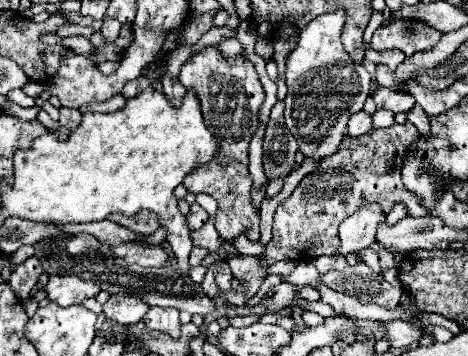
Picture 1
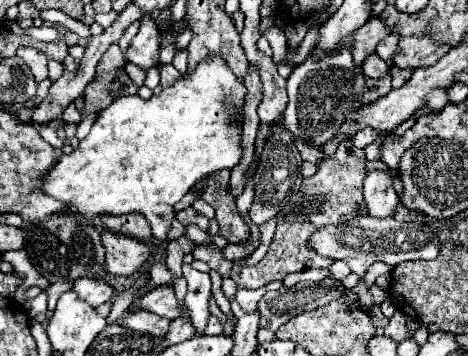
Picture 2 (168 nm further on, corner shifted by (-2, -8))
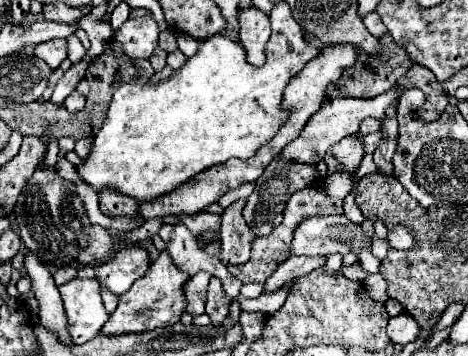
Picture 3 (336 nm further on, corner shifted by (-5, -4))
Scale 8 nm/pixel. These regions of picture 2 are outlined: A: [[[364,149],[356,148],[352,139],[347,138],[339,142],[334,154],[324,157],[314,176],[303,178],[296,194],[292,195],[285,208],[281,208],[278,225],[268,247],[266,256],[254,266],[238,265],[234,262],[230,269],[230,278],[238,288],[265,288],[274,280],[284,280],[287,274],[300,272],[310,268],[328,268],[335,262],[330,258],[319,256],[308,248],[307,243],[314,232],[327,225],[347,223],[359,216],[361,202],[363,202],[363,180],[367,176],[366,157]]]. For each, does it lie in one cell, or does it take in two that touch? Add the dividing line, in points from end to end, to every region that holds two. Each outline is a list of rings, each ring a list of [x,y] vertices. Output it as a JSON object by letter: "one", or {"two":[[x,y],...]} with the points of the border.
{"A":"one"}

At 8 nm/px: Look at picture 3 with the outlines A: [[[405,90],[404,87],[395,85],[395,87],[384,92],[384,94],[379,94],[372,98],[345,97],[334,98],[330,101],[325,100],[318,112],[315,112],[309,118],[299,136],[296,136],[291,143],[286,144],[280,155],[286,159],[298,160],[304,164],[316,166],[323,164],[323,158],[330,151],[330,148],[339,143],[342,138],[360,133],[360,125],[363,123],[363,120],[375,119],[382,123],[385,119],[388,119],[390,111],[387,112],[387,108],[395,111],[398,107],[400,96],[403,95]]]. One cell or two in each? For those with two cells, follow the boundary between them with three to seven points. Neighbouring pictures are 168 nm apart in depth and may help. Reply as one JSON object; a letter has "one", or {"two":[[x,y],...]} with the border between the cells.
{"A":"one"}

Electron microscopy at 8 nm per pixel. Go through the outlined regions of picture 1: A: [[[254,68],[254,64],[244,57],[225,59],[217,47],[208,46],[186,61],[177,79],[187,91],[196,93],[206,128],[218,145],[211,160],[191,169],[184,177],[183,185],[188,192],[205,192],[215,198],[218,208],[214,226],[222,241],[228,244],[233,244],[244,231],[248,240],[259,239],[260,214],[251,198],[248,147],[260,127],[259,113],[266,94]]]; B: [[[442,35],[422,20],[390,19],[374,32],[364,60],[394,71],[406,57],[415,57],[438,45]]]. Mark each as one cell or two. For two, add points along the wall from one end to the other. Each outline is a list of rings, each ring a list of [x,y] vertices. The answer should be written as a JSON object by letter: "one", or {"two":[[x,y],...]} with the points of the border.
{"A":"one","B":{"two":[[369,47],[378,51],[396,48],[407,56]]}}

